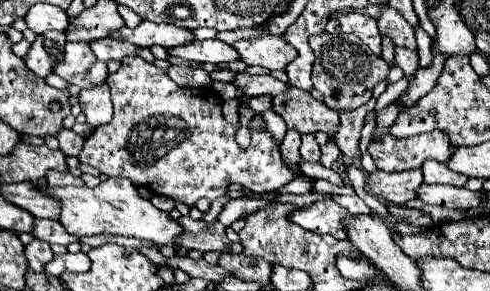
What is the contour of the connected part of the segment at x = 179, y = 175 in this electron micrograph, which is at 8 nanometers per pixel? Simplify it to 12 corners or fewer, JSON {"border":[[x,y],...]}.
{"border":[[141,57],[107,77],[113,121],[79,161],[195,205],[301,173],[251,145],[211,89]]}

